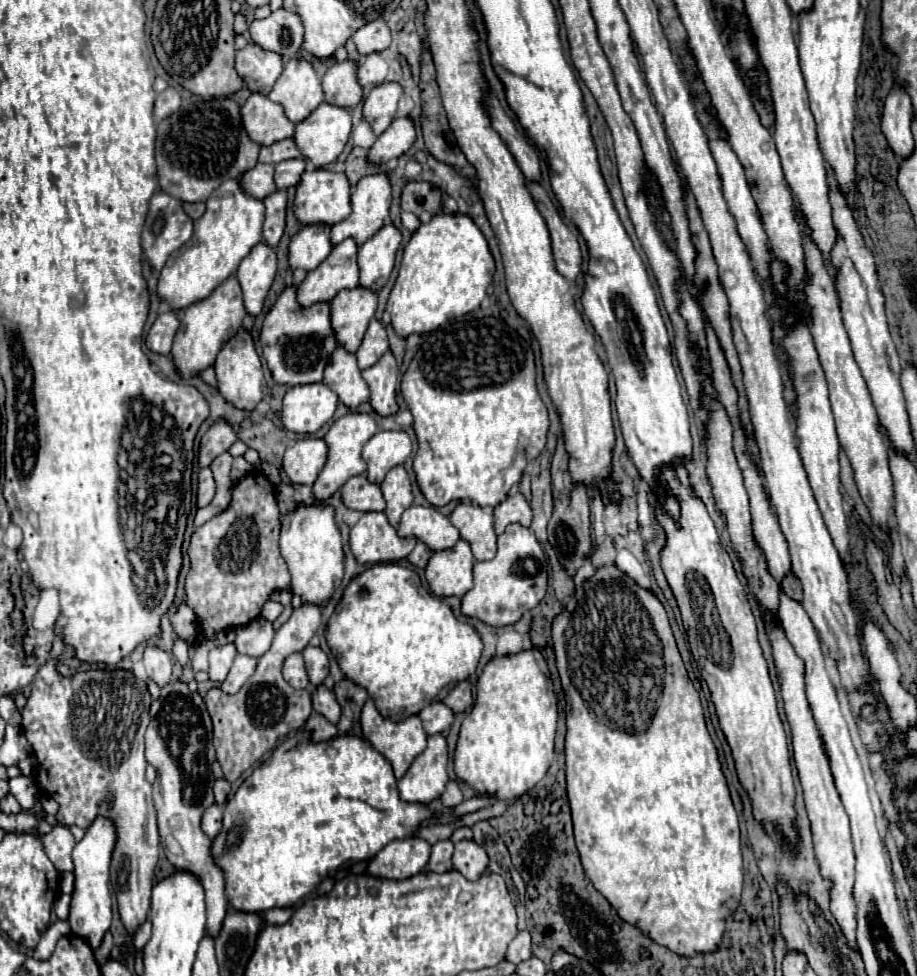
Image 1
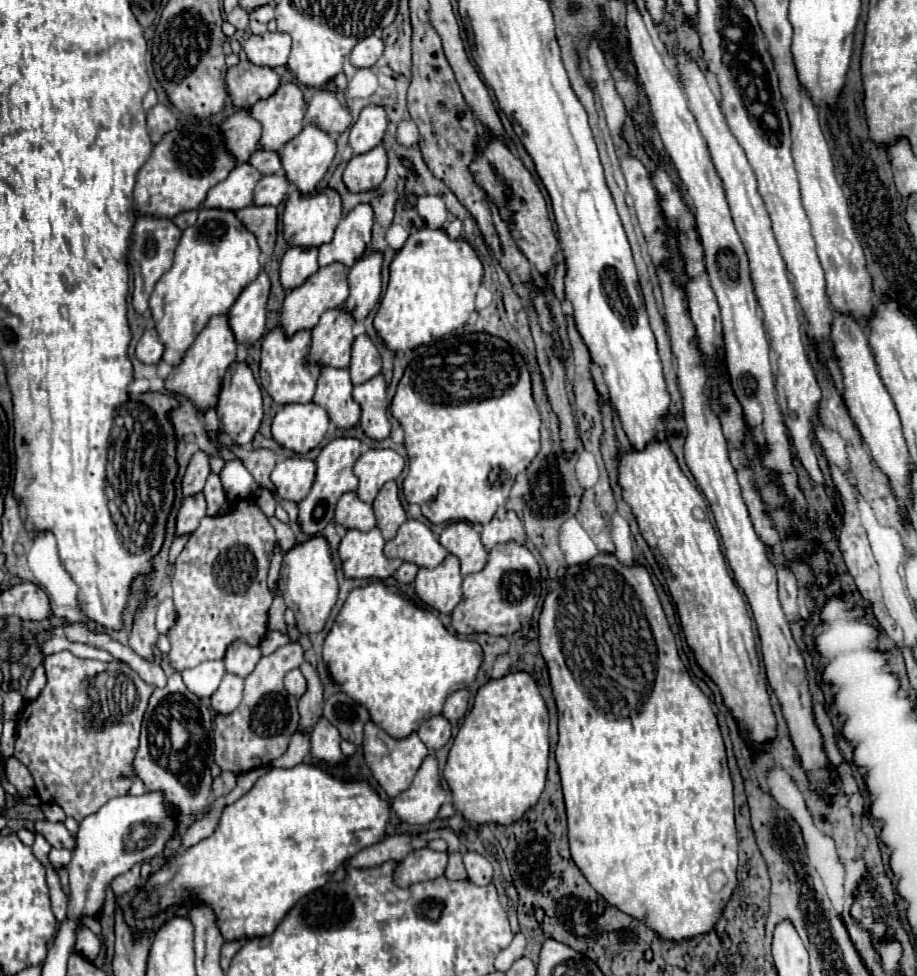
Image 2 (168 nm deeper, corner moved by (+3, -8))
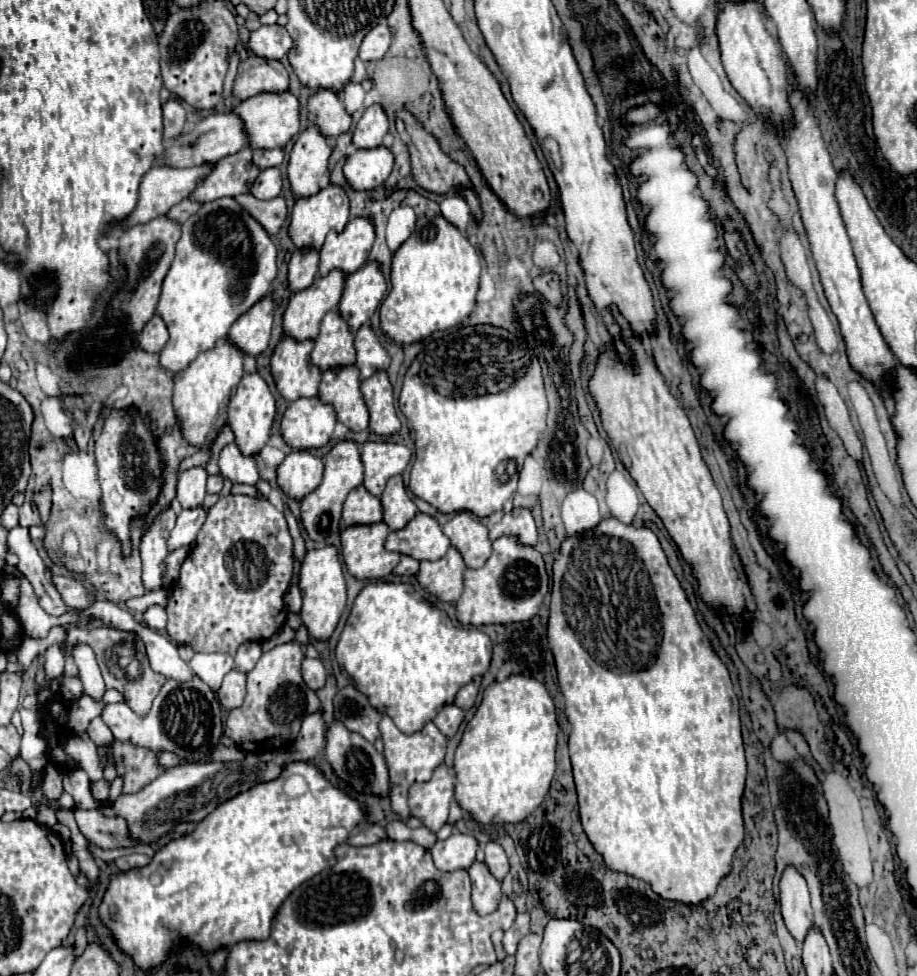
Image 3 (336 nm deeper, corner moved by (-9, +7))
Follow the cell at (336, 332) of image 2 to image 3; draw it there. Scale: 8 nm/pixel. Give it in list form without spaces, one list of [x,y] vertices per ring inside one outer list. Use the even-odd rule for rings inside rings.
[[[331,310],[321,322],[321,332],[315,338],[315,348],[311,352],[311,362],[321,370],[333,368],[333,364],[353,364],[355,362],[355,336],[349,324],[339,314]]]

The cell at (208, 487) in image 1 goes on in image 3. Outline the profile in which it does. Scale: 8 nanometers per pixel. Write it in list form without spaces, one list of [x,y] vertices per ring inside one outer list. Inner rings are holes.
[[[199,504],[197,508],[187,508],[181,510],[181,514],[177,516],[177,524],[169,536],[169,550],[175,550],[183,544],[191,544],[193,536],[197,534],[197,530],[203,526],[207,518],[207,512],[203,508],[203,504]]]

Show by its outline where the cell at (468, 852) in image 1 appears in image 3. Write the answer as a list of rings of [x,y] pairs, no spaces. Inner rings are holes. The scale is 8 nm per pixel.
[[[497,842],[485,844],[485,864],[497,880],[505,878],[505,874],[509,870],[509,862],[507,862],[507,856],[505,856],[505,850],[501,848],[501,844],[497,844]]]

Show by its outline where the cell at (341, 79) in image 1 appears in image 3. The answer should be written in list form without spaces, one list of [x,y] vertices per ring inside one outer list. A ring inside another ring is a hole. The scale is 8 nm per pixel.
[[[319,90],[307,104],[311,122],[325,132],[325,136],[339,136],[353,124],[353,116],[345,110],[343,100],[333,90]]]

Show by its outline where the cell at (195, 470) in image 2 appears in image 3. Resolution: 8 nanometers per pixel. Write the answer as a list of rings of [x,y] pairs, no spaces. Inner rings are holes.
[[[193,466],[179,476],[177,500],[181,502],[183,508],[195,508],[197,504],[203,502],[203,498],[207,494],[207,490],[205,490],[207,478],[209,478],[209,474],[207,474],[205,466]]]

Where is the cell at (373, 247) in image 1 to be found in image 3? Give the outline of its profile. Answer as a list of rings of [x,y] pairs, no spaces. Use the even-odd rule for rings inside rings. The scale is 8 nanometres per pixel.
[[[367,262],[363,268],[347,276],[345,296],[339,302],[339,312],[345,316],[351,332],[357,332],[377,310],[387,292],[387,282],[377,262]]]

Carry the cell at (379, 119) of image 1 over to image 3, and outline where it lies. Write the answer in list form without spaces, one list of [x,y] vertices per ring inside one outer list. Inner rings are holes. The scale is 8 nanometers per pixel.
[[[373,104],[365,110],[355,126],[353,144],[357,148],[375,148],[383,144],[383,136],[389,130],[389,118],[381,104]]]

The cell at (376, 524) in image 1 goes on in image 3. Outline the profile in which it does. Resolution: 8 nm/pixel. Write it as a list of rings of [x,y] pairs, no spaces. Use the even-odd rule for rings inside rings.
[[[385,522],[347,526],[341,532],[343,560],[355,578],[383,578],[399,564],[401,554],[385,550],[387,534],[389,526]]]

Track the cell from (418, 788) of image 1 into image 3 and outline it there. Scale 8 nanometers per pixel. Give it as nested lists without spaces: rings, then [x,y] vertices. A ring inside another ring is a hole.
[[[445,764],[437,766],[431,780],[413,784],[409,788],[411,816],[421,818],[431,832],[439,832],[439,828],[447,822],[449,816],[453,786],[455,778],[449,774],[449,768]]]

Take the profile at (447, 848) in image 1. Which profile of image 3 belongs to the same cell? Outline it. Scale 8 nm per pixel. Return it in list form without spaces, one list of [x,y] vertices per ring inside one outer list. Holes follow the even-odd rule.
[[[475,860],[469,866],[469,876],[471,876],[471,884],[473,884],[475,910],[481,916],[493,912],[497,908],[501,896],[503,896],[501,882],[497,878],[493,878],[493,874],[485,866],[485,862],[479,862],[479,860]]]

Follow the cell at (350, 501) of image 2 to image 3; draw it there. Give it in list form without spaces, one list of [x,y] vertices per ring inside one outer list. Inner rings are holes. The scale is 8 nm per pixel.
[[[357,486],[349,492],[343,504],[343,522],[345,526],[353,524],[373,524],[383,520],[383,506],[377,496],[367,492],[365,486]]]

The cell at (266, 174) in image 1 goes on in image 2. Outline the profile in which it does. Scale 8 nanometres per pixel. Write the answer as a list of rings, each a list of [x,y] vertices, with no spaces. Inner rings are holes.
[[[249,163],[233,167],[233,171],[217,183],[209,195],[205,197],[207,207],[225,207],[227,211],[239,211],[253,203],[253,189],[257,181],[261,179],[261,173],[251,167]]]

